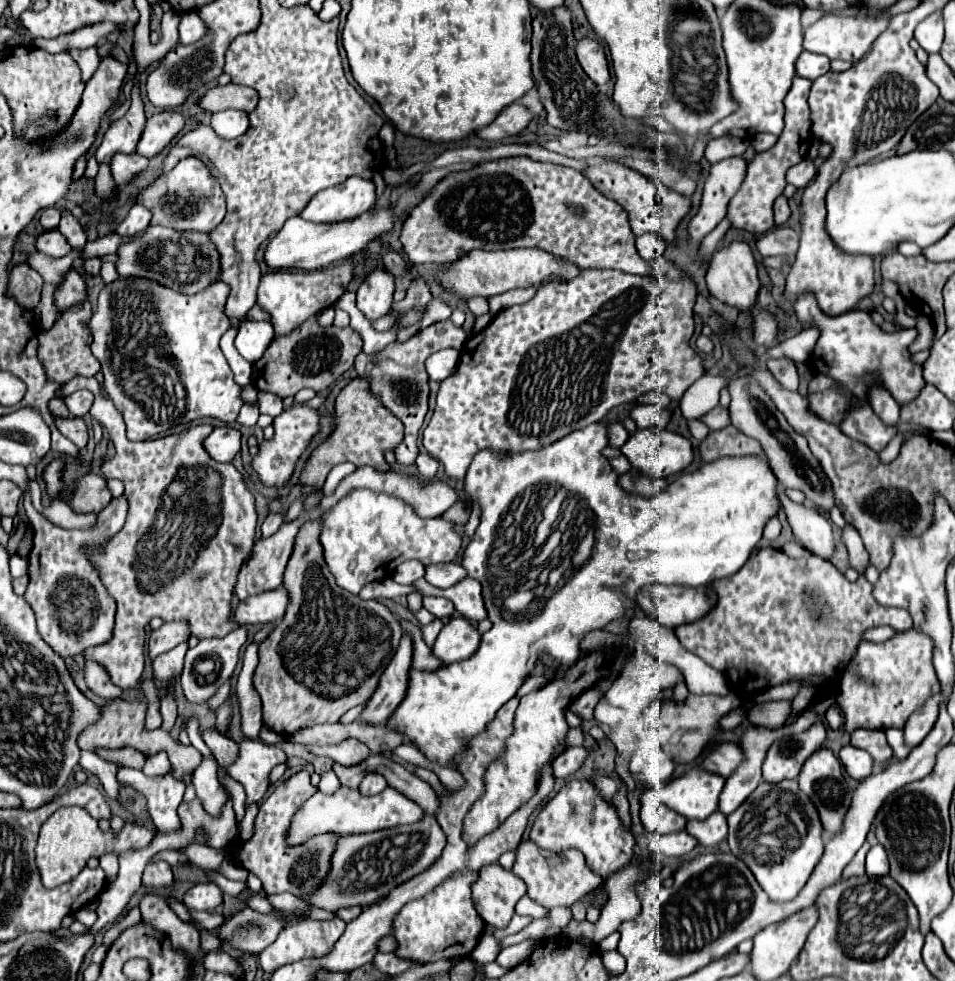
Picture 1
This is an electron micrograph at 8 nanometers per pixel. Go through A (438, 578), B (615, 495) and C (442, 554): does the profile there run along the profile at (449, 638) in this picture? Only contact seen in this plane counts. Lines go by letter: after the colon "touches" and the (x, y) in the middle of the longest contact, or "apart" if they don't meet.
A: apart
B: touches (470, 657)
C: apart

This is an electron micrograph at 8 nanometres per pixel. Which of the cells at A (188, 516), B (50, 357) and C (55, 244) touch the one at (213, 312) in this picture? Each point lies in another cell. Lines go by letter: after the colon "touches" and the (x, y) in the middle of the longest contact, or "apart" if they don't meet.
A: touches (122, 418)
B: touches (91, 341)
C: apart

